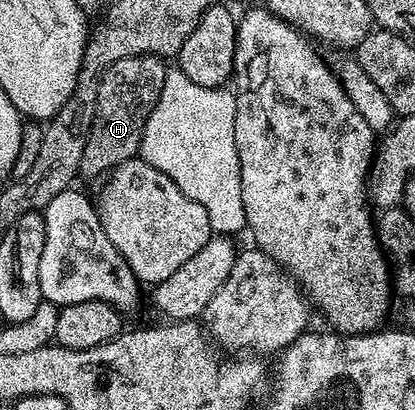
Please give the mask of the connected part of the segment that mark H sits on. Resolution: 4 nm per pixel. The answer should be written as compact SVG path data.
M126 56L114 60L103 71L97 86L97 108L89 130L89 142L85 142L85 154L81 154L79 176L82 179L98 181L126 160L140 155L145 122L161 98L161 86L165 86L169 71L168 65L163 64L166 63L158 56Z

